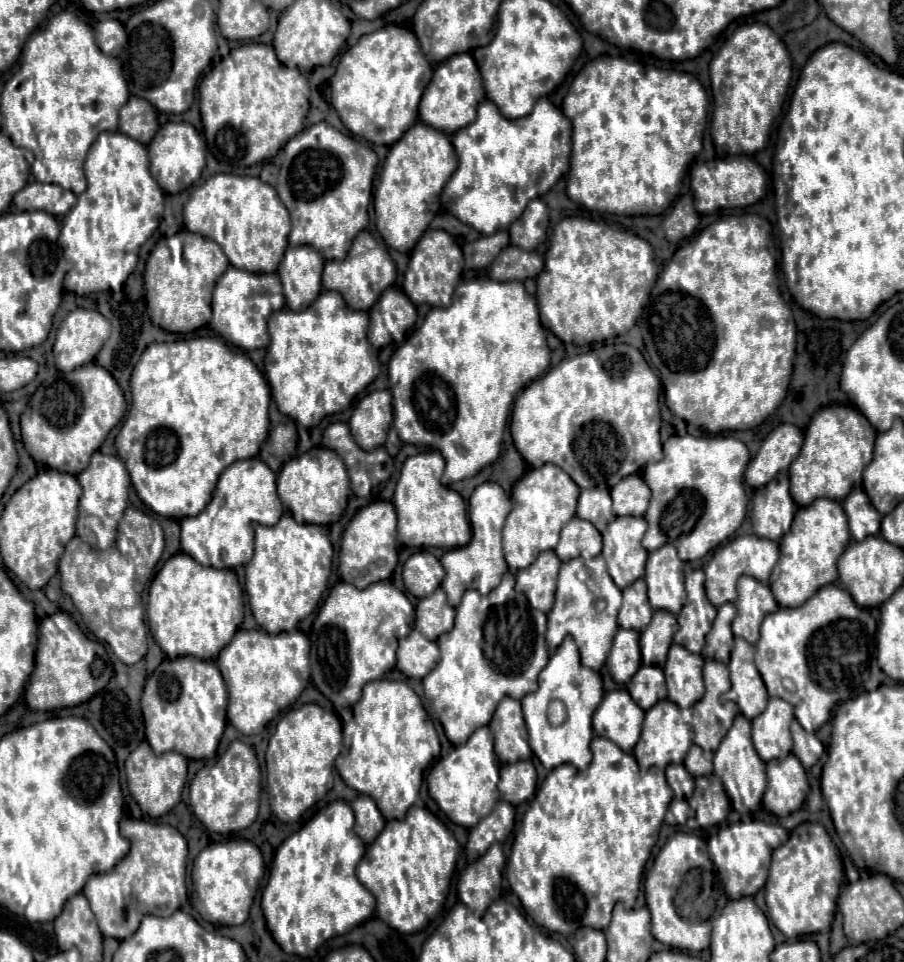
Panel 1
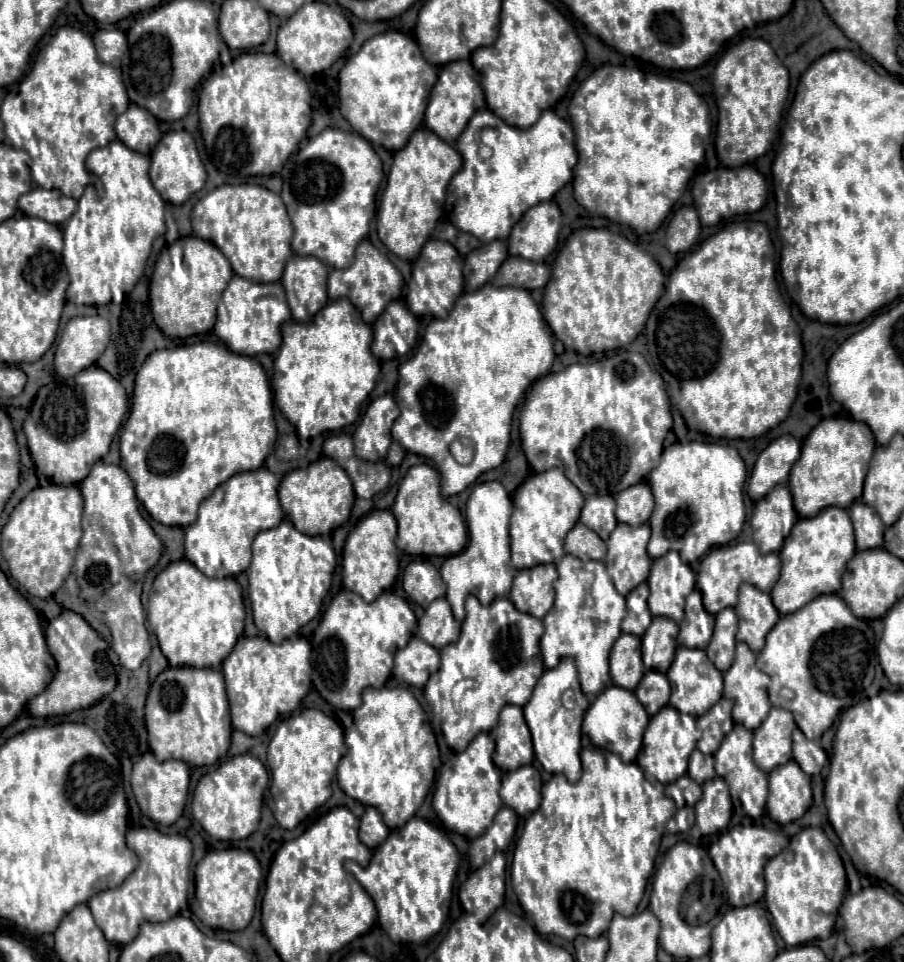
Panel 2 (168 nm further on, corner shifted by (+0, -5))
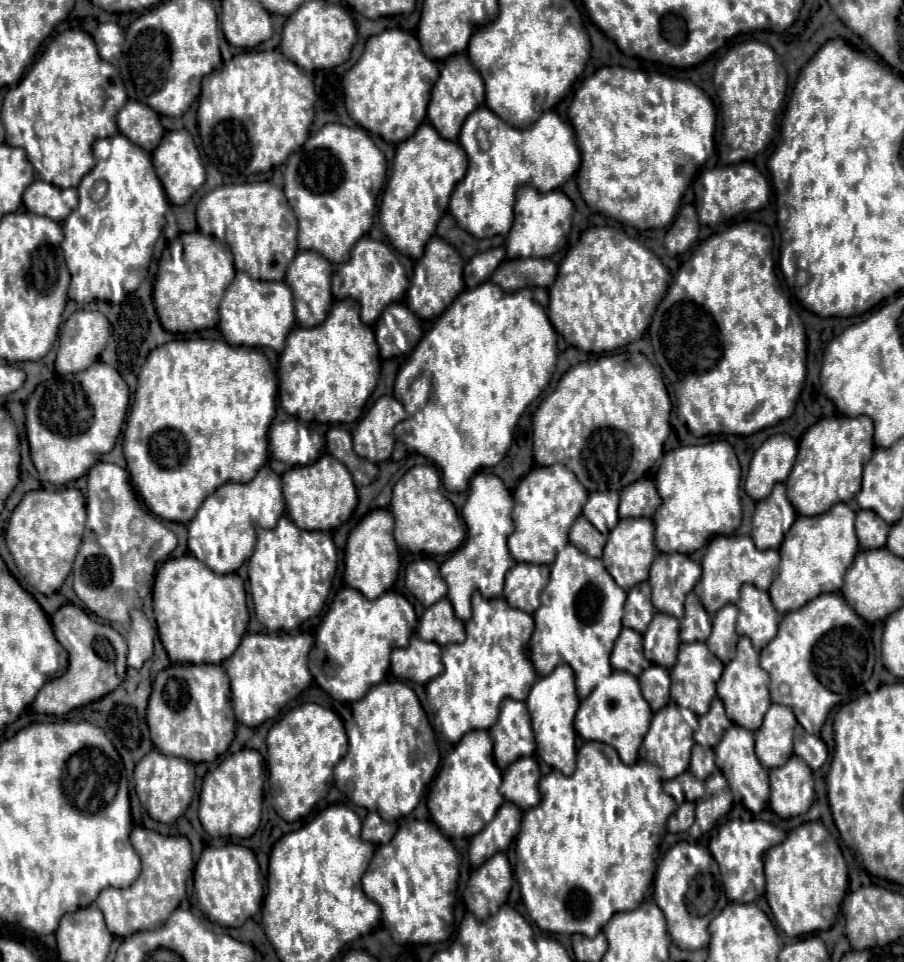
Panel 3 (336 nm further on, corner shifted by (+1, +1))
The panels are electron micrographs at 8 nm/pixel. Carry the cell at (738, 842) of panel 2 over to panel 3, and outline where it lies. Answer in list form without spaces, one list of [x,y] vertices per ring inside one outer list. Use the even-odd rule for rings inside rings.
[[[729,819],[719,827],[719,833],[711,839],[709,849],[715,861],[719,863],[723,883],[727,889],[729,901],[735,903],[751,903],[765,893],[765,875],[763,875],[763,855],[769,847],[779,845],[785,839],[785,831],[771,825],[770,822],[743,821],[743,819]]]

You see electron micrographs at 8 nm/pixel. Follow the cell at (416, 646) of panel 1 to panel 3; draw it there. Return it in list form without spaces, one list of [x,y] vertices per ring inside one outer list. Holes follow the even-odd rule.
[[[413,635],[409,647],[391,653],[391,671],[401,681],[427,683],[441,673],[441,647]]]

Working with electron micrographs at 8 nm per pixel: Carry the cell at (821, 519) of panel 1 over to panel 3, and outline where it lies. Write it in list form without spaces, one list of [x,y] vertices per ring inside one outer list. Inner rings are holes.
[[[837,503],[821,517],[797,517],[793,529],[779,547],[779,575],[769,587],[771,601],[779,613],[789,613],[809,603],[821,593],[837,593],[843,575],[859,551],[855,535],[855,511],[847,503]]]

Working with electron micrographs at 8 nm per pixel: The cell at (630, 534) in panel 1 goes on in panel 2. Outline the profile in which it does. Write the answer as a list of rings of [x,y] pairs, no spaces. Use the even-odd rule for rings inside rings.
[[[618,523],[618,527],[610,533],[606,541],[606,569],[618,589],[620,595],[628,595],[636,585],[644,583],[650,573],[652,559],[646,553],[646,545],[650,539],[650,525],[626,525]]]

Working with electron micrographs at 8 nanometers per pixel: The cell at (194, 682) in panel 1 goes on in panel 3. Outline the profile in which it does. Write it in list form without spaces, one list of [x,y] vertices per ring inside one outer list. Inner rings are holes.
[[[171,665],[157,675],[153,683],[153,693],[149,697],[147,725],[151,741],[165,755],[183,757],[191,763],[215,761],[219,755],[227,751],[227,747],[235,737],[237,721],[233,711],[229,711],[229,707],[231,707],[231,687],[229,677],[221,665]]]

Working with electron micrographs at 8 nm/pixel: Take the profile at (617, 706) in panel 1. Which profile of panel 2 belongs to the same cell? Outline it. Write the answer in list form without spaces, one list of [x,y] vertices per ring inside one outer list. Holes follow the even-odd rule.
[[[608,687],[594,699],[590,709],[586,711],[586,719],[582,727],[590,735],[594,745],[606,751],[614,751],[616,755],[620,755],[624,763],[632,763],[642,747],[642,735],[644,735],[648,721],[650,717],[646,715],[642,703],[634,699],[632,691],[626,691],[622,687]]]

